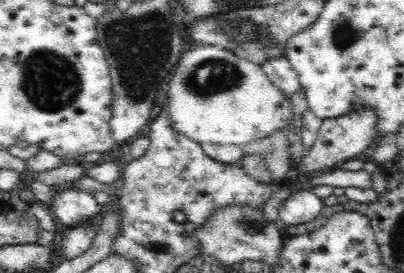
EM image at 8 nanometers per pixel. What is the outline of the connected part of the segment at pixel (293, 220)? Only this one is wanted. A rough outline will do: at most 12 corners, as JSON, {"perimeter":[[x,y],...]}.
{"perimeter":[[299,191],[280,206],[279,219],[289,226],[316,218],[322,200]]}

